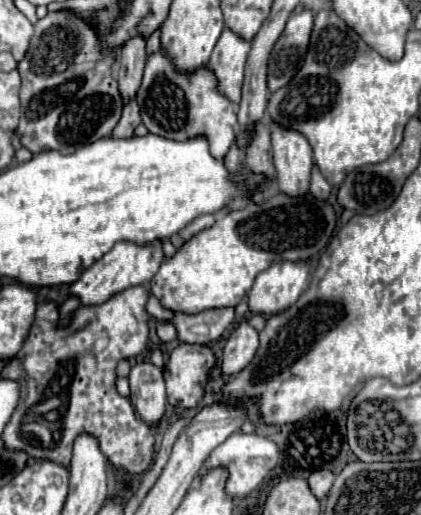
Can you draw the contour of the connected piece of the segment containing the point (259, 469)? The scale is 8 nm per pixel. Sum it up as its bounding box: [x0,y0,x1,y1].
[205,433,279,497]

